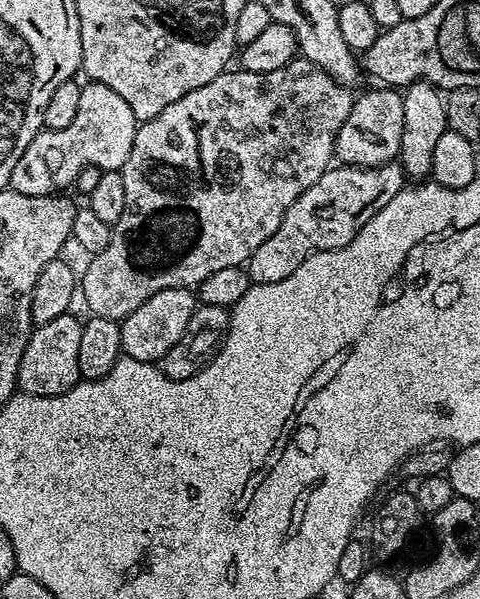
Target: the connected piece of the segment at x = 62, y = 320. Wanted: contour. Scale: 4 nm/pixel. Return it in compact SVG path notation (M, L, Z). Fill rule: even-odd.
M68 312L57 316L49 324L41 324L32 329L29 344L25 344L25 352L21 352L21 368L19 369L18 389L24 394L33 396L57 396L69 392L80 382L77 368L77 355L81 345L81 328L83 322Z

